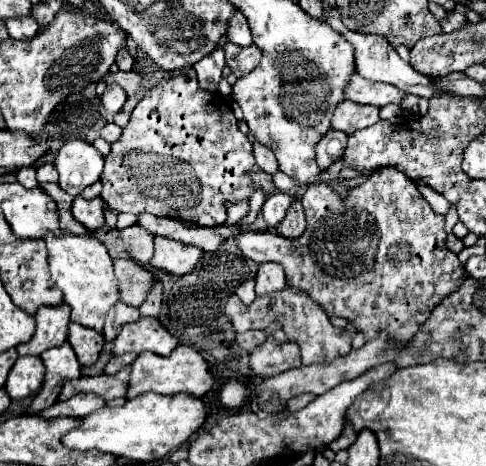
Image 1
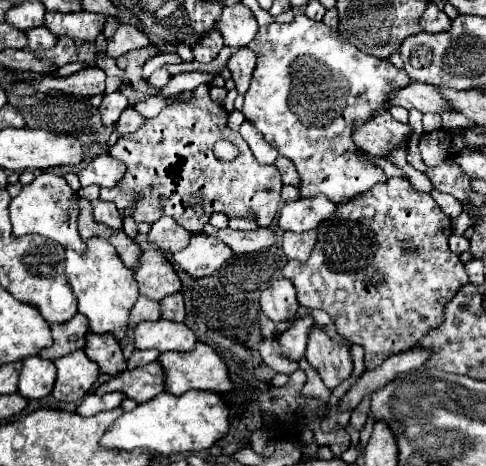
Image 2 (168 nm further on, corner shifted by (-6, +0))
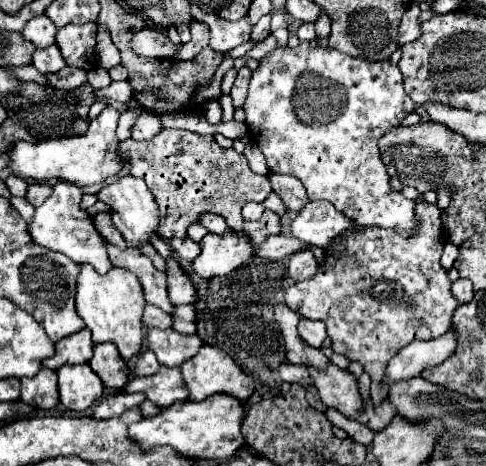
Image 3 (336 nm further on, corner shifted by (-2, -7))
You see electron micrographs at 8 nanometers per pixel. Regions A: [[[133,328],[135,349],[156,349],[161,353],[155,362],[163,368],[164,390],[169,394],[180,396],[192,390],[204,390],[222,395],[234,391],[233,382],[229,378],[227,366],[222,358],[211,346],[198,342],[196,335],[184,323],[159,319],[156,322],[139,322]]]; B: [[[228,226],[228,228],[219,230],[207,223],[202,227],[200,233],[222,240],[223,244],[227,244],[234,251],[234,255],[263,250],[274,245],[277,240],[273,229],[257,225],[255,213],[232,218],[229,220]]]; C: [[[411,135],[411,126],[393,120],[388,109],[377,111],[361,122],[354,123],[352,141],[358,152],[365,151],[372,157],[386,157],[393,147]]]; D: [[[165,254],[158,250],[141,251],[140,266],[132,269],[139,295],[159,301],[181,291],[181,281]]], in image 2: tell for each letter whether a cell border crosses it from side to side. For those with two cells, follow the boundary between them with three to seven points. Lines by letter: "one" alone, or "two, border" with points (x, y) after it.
A: two, border (197, 341), (191, 349), (185, 351), (169, 350), (160, 352)
B: two, border (258, 226), (251, 230), (237, 230), (228, 227)
C: one
D: one

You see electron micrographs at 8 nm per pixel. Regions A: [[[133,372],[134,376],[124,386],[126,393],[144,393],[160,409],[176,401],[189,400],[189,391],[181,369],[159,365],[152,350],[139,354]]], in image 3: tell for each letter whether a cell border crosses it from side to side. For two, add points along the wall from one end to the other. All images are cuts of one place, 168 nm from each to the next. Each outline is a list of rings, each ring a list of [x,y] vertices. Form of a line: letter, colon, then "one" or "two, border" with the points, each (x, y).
A: two, border (161, 366), (154, 374), (134, 376)

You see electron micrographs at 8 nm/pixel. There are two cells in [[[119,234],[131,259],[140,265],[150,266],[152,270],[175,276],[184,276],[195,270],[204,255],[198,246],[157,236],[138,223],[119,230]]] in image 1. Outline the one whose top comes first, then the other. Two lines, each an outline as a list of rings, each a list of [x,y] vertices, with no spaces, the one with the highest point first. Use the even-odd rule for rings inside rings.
[[[138,223],[119,230],[119,234],[130,258],[140,265],[149,266],[150,259],[154,255],[155,234],[145,230]]]
[[[155,235],[154,255],[149,266],[152,270],[184,276],[195,270],[203,255],[204,251],[198,246]]]

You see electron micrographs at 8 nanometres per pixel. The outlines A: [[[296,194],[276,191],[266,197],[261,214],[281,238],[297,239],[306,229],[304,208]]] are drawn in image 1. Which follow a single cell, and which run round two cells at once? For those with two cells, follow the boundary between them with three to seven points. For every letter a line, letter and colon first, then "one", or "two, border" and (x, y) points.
A: two, border (297, 197), (289, 206), (277, 227)

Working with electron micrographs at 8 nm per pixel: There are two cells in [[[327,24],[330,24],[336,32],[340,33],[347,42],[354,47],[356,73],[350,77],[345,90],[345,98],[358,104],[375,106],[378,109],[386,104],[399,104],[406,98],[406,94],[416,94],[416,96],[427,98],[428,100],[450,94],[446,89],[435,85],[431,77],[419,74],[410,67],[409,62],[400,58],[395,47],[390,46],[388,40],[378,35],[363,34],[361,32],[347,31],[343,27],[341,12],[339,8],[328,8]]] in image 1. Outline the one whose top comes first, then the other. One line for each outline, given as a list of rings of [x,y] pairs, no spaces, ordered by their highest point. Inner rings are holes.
[[[337,7],[333,9],[328,8],[328,13],[327,24],[330,24],[336,32],[340,33],[340,35],[346,38],[347,42],[354,47],[356,73],[360,74],[360,76],[366,77],[367,80],[374,82],[391,84],[408,94],[416,94],[416,96],[427,98],[428,100],[450,94],[446,89],[439,88],[438,85],[435,85],[431,77],[425,74],[419,74],[414,68],[410,67],[409,62],[400,58],[395,47],[390,46],[386,38],[378,35],[347,31],[347,28],[343,27],[341,12]]]
[[[354,73],[348,81],[345,98],[358,104],[375,106],[378,109],[386,104],[399,104],[406,98],[407,92],[383,82],[367,80],[366,77]]]

